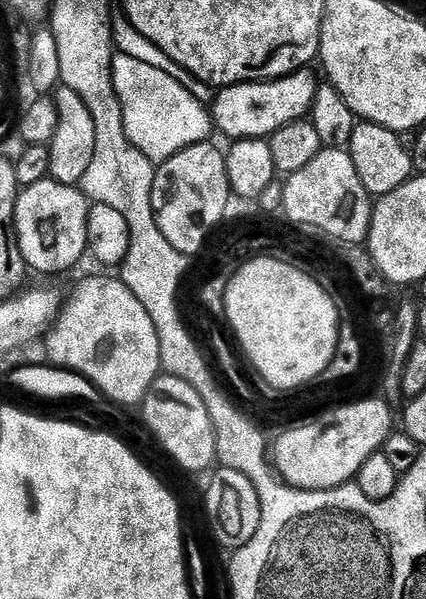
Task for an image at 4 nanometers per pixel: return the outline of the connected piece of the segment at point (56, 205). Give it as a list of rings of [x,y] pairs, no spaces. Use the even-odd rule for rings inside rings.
[[[47,177],[37,184],[23,188],[16,197],[16,231],[24,233],[22,237],[16,237],[22,257],[33,272],[39,273],[41,269],[50,269],[50,277],[52,277],[52,269],[66,273],[66,265],[75,268],[81,262],[76,256],[76,247],[72,247],[70,241],[66,243],[66,237],[70,237],[70,233],[72,237],[76,237],[78,225],[82,227],[82,213],[88,213],[89,207],[72,205],[66,209],[64,195],[66,195],[64,185],[56,179]],[[60,217],[62,217],[62,225],[68,225],[62,233],[62,239],[60,239]]]

